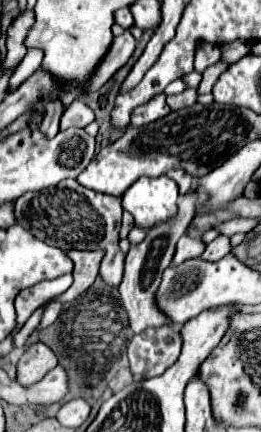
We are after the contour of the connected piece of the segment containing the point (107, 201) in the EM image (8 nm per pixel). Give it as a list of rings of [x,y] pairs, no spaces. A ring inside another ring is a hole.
[[[66,179],[56,187],[26,193],[16,201],[16,219],[18,225],[30,229],[36,239],[46,241],[48,245],[60,249],[86,249],[86,251],[104,251],[100,263],[100,277],[108,285],[120,285],[122,269],[124,269],[124,253],[118,247],[118,233],[122,223],[122,205],[120,197],[96,193],[92,189],[82,187],[76,179]]]

